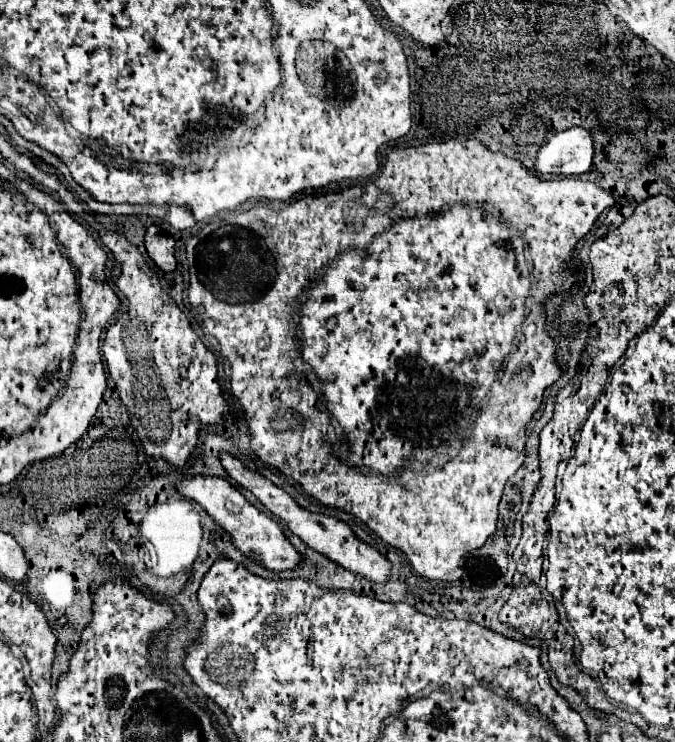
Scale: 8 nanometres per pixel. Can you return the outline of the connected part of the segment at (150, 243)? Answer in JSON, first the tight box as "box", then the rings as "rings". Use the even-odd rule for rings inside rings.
{"box":[145,226,175,272],"rings":[[[149,226],[145,232],[145,248],[151,260],[163,270],[173,272],[175,270],[175,238],[169,238],[161,232],[159,226]]]}

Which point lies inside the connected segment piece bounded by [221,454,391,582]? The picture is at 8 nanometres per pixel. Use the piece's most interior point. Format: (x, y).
(335, 539)

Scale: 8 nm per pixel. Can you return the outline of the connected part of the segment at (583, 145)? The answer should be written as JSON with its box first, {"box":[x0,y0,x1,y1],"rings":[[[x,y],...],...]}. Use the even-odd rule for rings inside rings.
{"box":[533,128,593,174],"rings":[[[583,128],[555,134],[539,148],[533,164],[535,174],[585,174],[591,170],[593,138]]]}

